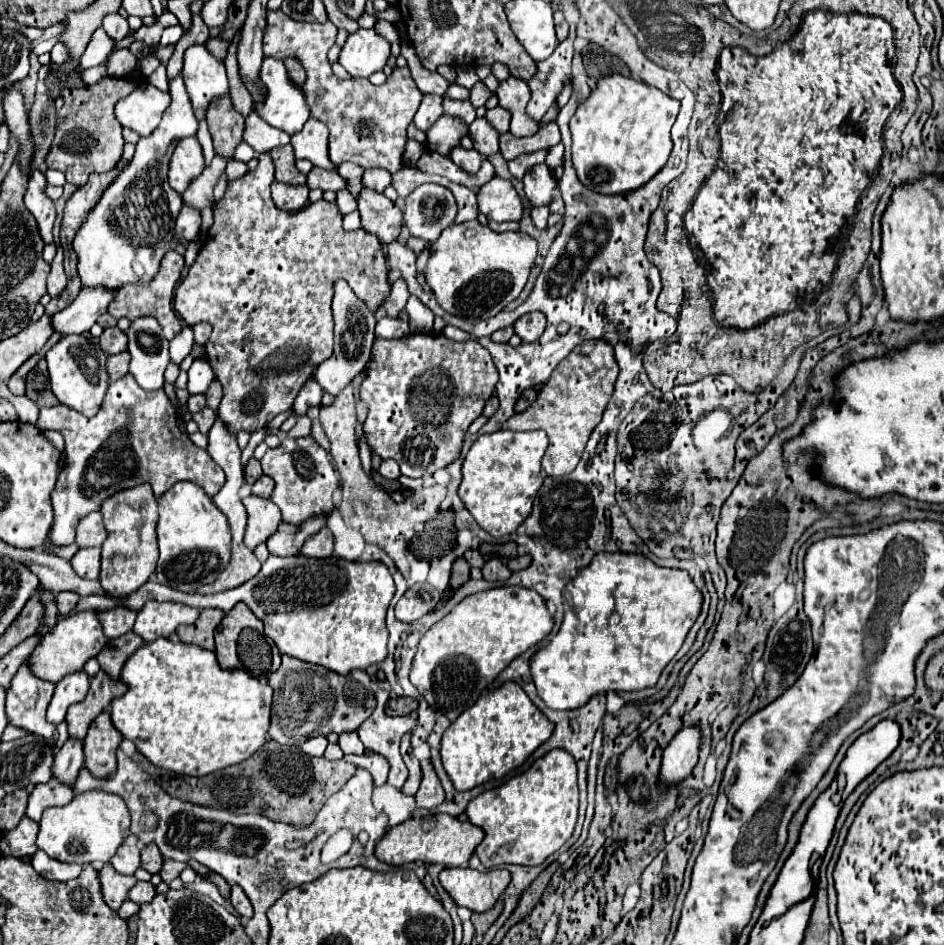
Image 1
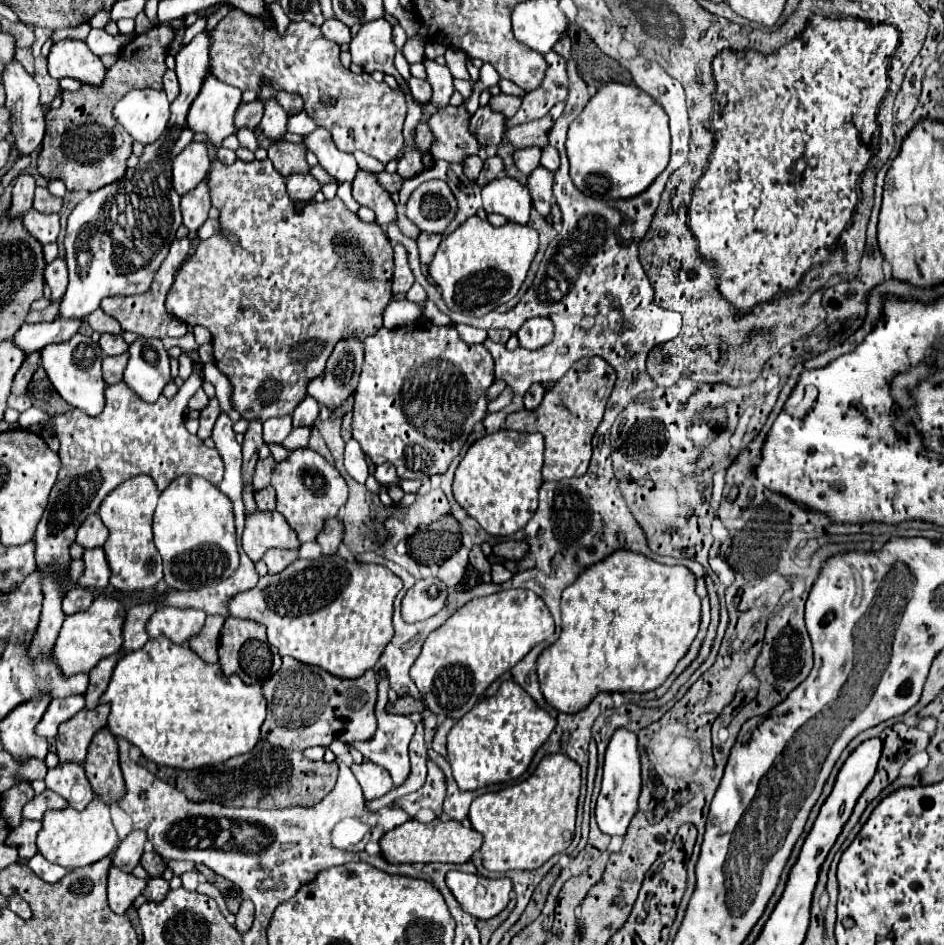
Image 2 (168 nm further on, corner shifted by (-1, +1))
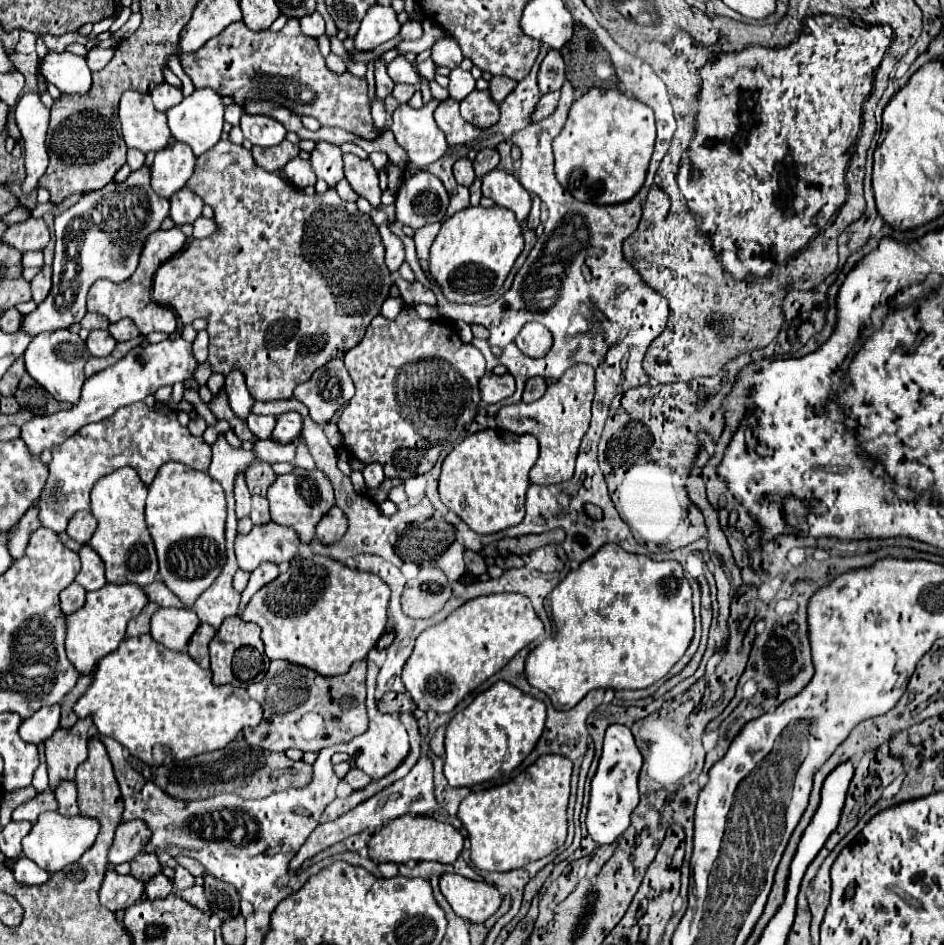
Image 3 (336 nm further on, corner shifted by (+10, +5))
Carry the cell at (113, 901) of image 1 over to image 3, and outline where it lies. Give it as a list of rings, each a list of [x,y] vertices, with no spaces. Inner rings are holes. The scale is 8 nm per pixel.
[[[107,870],[99,890],[99,900],[105,908],[117,912],[135,904],[143,896],[143,892],[145,892],[145,884],[141,880],[133,878],[131,874],[121,876],[115,870]]]

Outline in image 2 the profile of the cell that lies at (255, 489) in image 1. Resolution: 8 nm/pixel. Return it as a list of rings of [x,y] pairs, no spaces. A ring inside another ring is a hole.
[[[266,486],[264,490],[256,492],[256,504],[260,510],[274,510],[276,508],[276,490],[272,486]]]

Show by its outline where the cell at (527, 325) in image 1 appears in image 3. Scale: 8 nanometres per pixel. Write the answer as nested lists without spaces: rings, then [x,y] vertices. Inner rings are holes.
[[[531,322],[529,326],[525,326],[519,332],[519,336],[515,338],[515,344],[523,354],[527,354],[531,358],[541,358],[553,346],[553,338],[551,338],[551,332],[545,326]]]

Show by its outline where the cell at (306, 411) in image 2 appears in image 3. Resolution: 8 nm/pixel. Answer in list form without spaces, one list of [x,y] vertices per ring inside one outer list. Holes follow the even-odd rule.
[[[287,412],[277,418],[275,430],[271,432],[271,440],[277,444],[289,444],[295,442],[301,436],[303,418],[297,412]]]

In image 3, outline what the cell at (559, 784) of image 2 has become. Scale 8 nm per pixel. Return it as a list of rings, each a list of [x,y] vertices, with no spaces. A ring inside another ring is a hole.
[[[547,754],[529,766],[529,772],[521,772],[507,784],[473,792],[461,802],[457,818],[467,830],[471,860],[479,870],[509,872],[545,858],[565,844],[571,770],[569,758]]]

